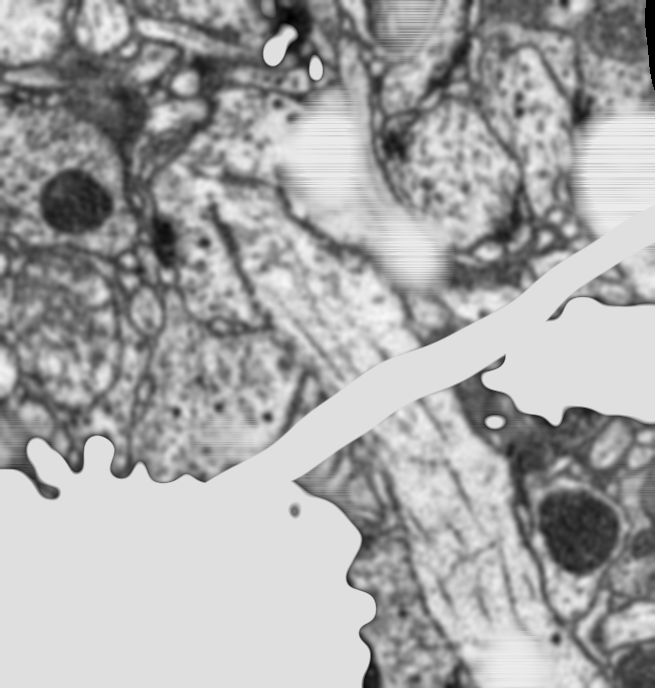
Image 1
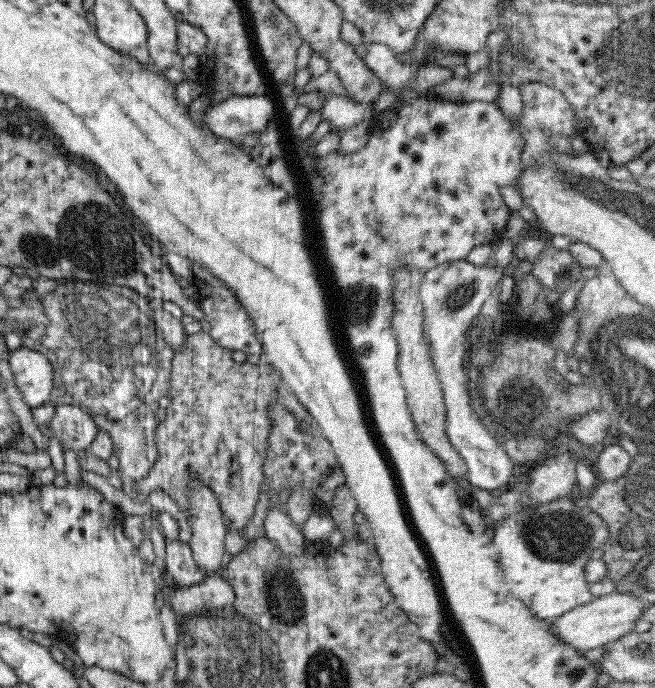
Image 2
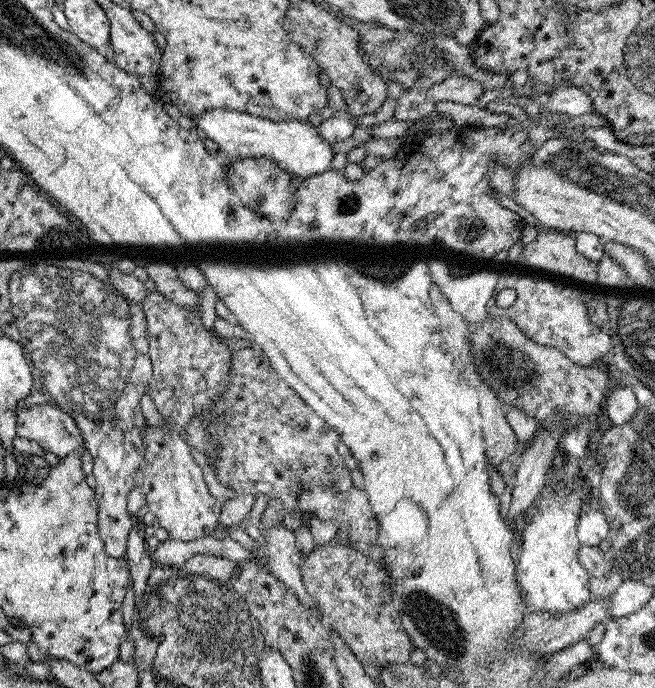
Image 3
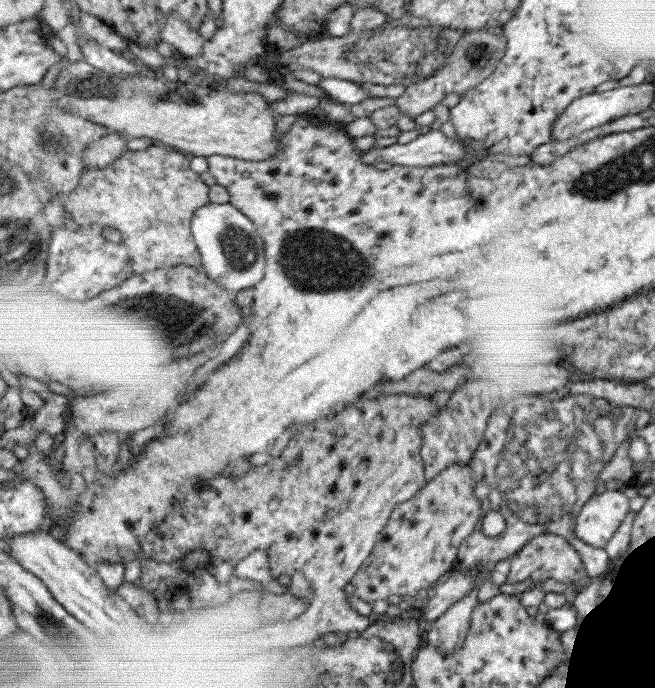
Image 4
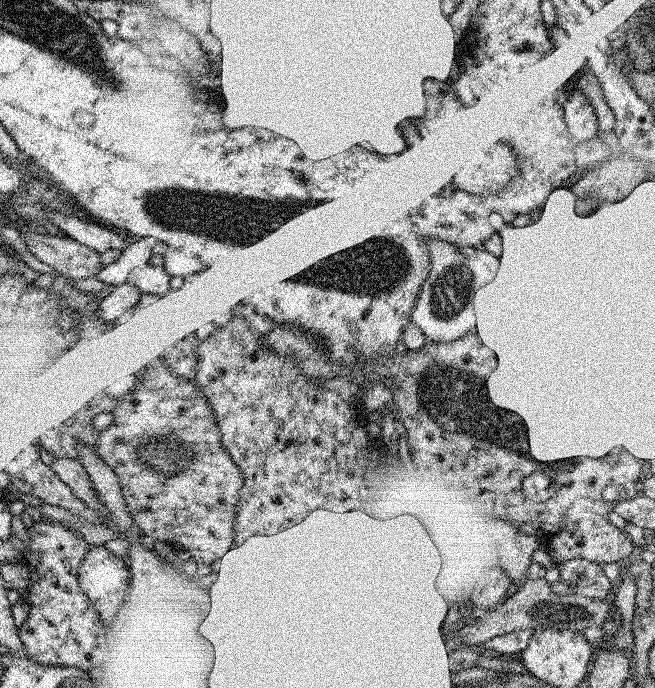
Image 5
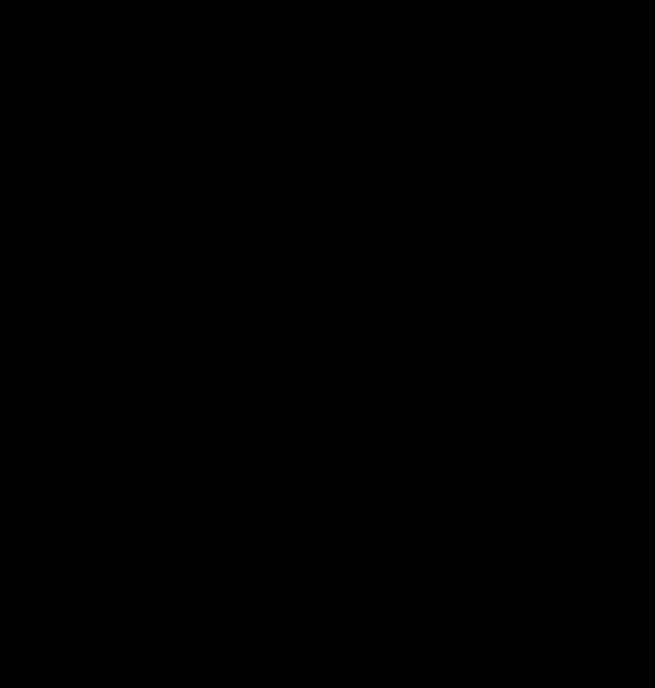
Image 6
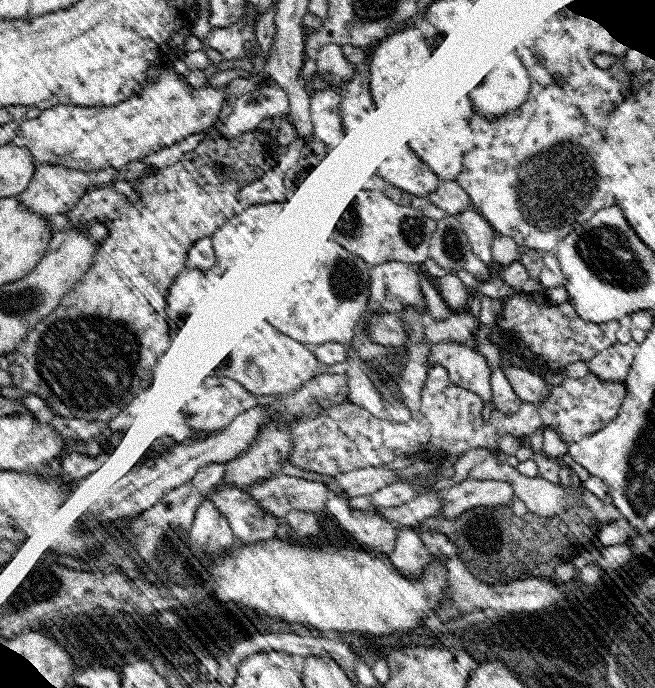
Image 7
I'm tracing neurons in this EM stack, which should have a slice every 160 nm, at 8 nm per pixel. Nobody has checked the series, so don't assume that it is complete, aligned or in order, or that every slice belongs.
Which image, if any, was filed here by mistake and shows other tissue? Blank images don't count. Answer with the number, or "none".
7

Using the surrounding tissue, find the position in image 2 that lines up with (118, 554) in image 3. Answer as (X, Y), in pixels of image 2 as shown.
(140, 560)

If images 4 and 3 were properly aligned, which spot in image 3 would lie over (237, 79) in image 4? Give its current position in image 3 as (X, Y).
(535, 121)

